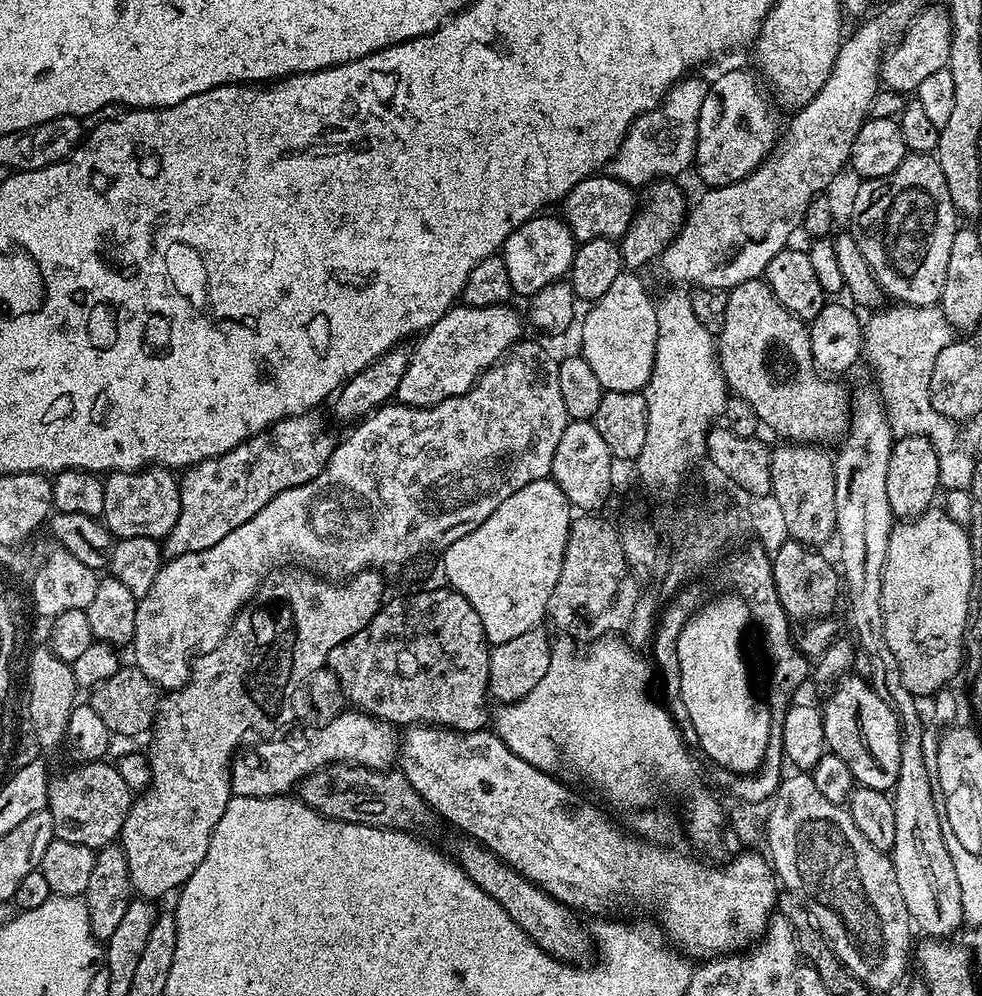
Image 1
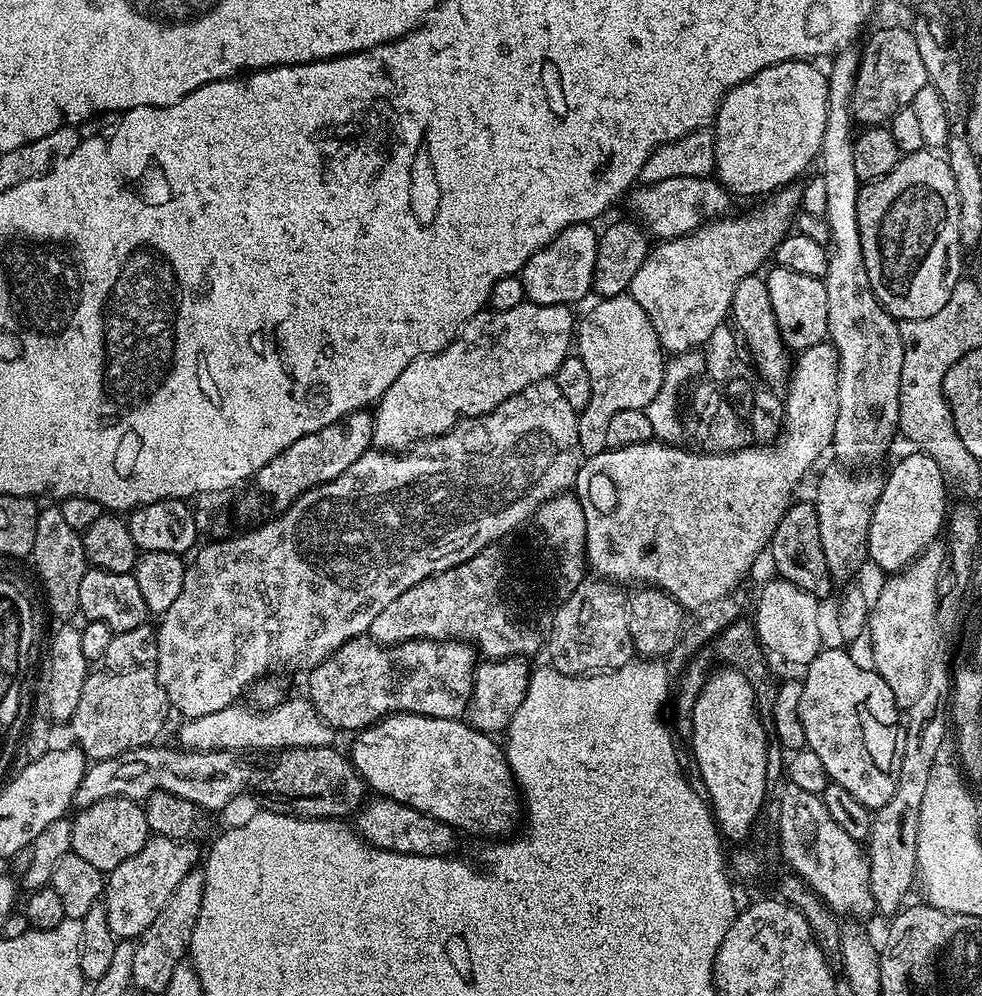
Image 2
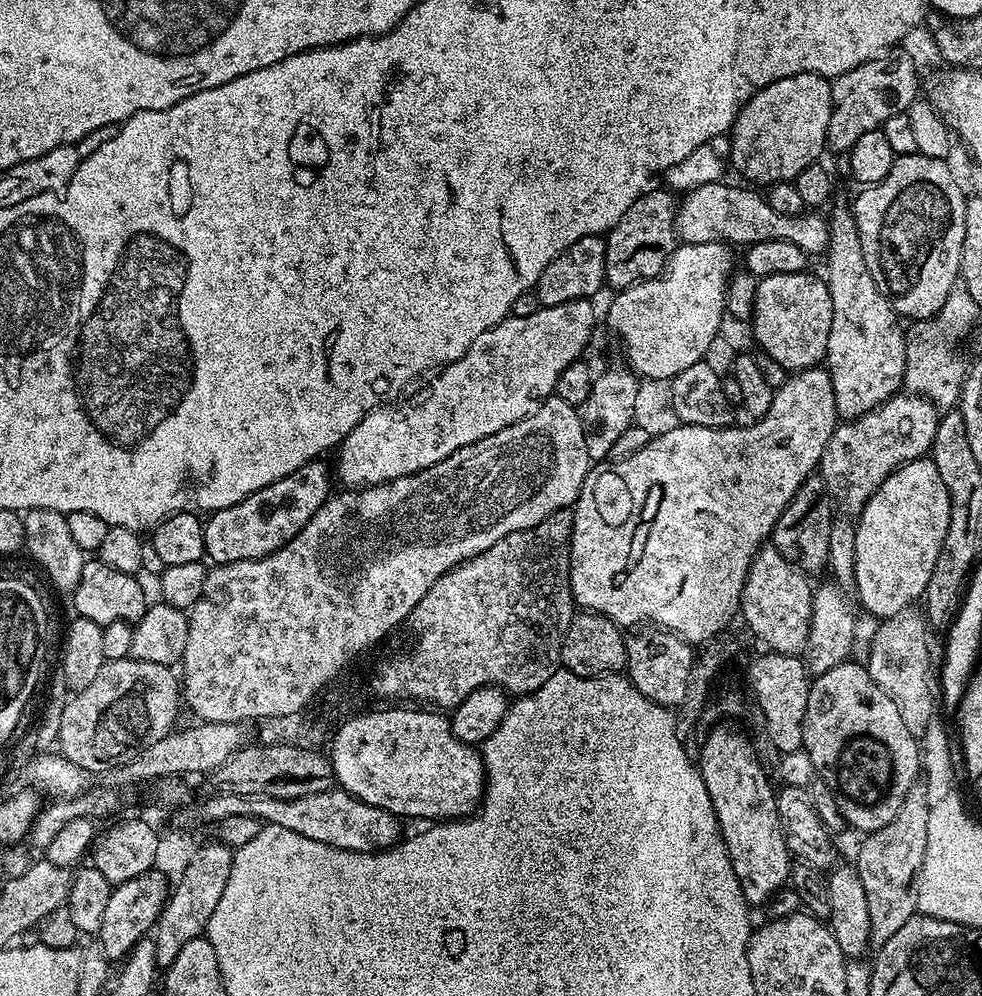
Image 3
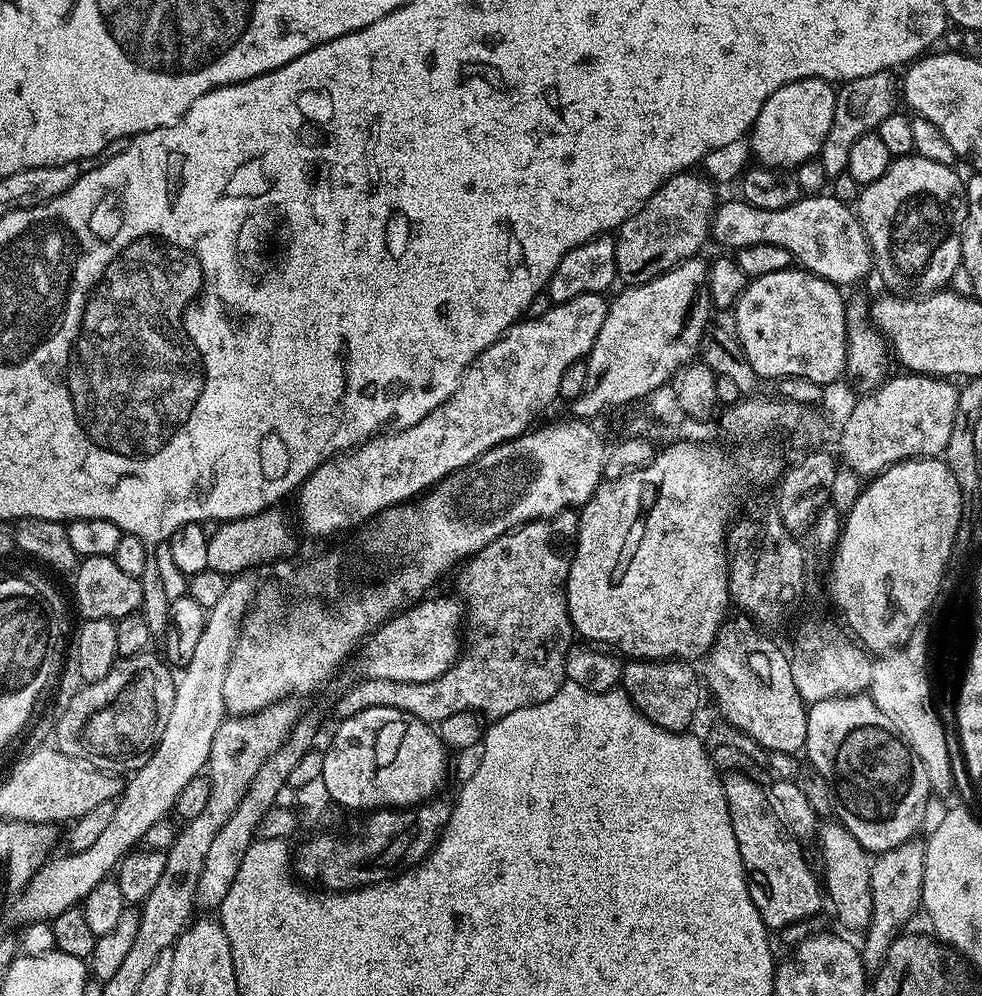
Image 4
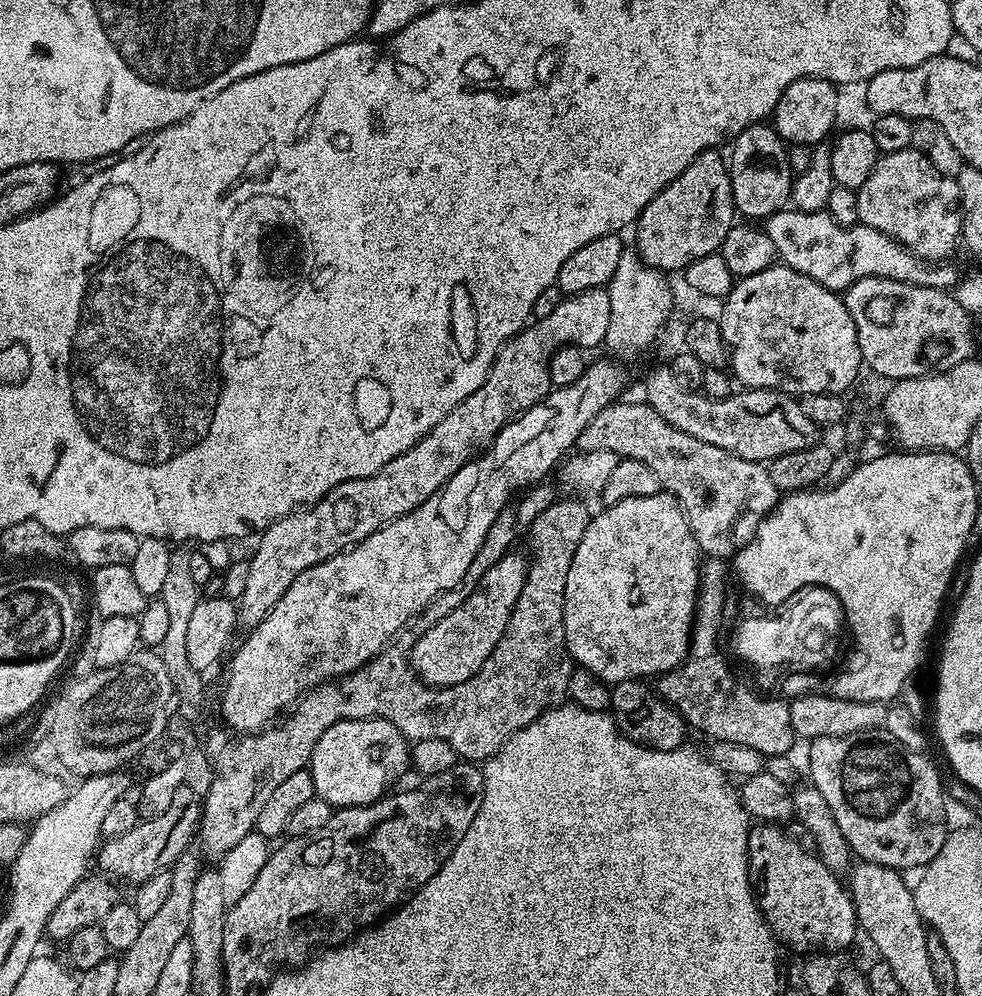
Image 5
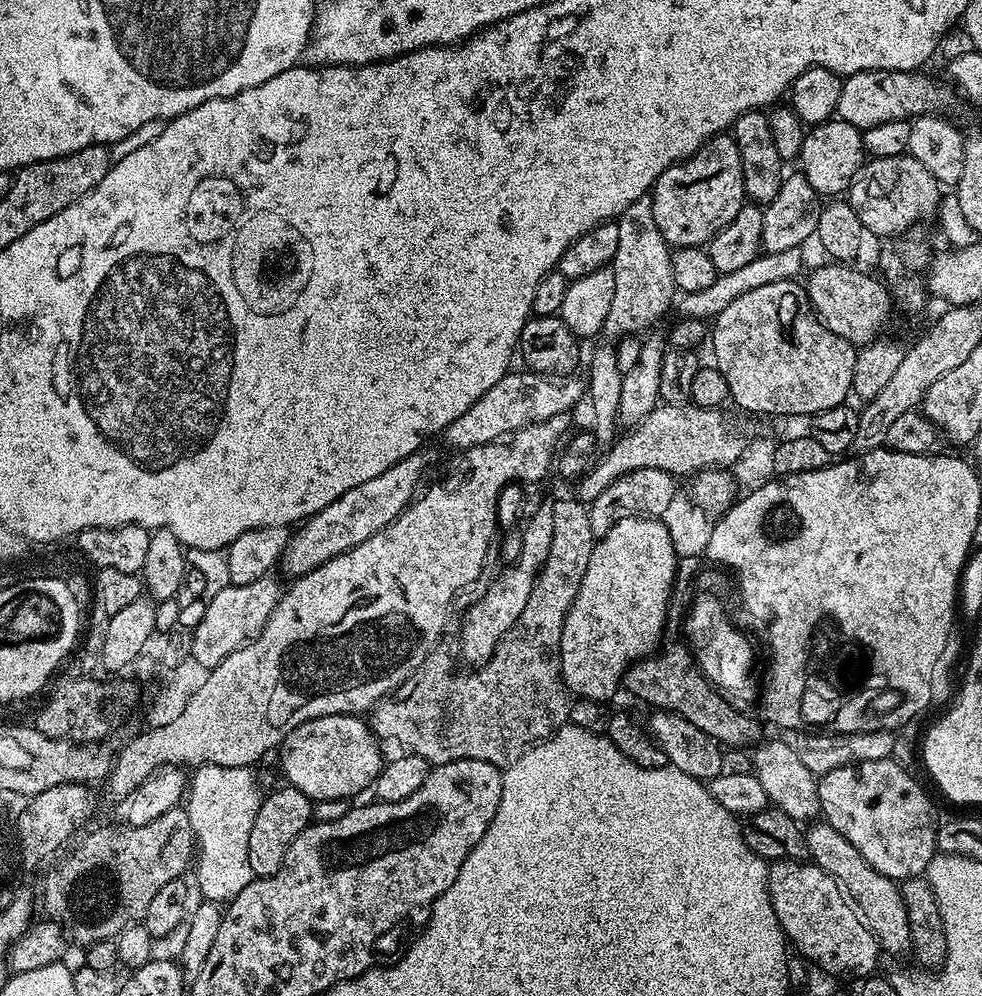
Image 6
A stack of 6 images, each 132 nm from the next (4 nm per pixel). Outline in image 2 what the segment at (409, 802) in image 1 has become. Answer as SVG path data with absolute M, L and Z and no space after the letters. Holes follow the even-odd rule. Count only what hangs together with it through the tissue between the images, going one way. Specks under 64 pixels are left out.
M335 747L326 748L286 748L280 756L255 781L256 792L260 795L259 807L266 812L281 812L287 816L307 816L309 818L348 818L361 807L365 799L366 785L352 766L347 755L335 752Z

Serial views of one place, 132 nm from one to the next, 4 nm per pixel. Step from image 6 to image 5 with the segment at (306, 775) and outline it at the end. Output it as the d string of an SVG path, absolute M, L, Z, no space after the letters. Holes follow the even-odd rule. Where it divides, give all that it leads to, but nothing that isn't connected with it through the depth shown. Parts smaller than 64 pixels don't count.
M343 720L327 728L312 751L310 771L316 796L337 809L372 804L410 768L410 744L385 720Z

